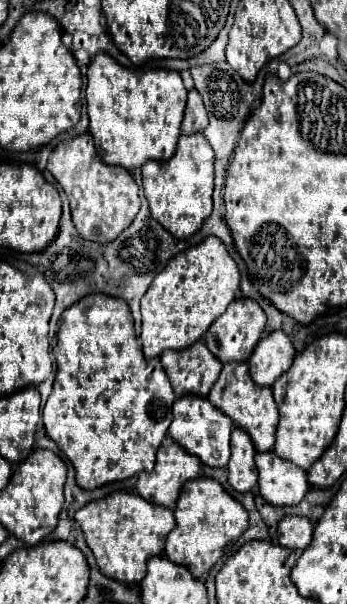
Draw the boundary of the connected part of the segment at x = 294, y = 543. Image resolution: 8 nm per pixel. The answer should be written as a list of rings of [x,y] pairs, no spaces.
[[[285,516],[279,524],[277,542],[291,550],[305,550],[311,544],[311,536],[313,536],[313,524],[309,518]]]

